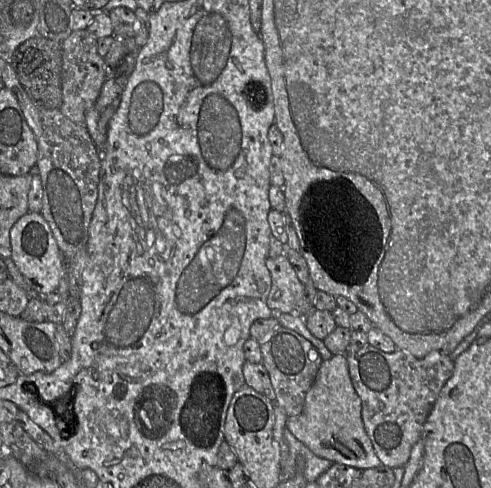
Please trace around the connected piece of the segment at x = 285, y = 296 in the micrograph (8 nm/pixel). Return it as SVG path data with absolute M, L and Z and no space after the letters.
M284 253L278 257L267 257L265 264L271 276L267 306L276 313L296 313L304 284L298 279L288 258Z

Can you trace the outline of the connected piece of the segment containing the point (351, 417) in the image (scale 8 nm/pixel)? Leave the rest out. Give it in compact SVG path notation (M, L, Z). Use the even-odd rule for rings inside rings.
M345 354L323 360L314 383L306 394L302 412L288 417L285 427L316 456L365 470L382 465L364 429L361 399L349 375Z

